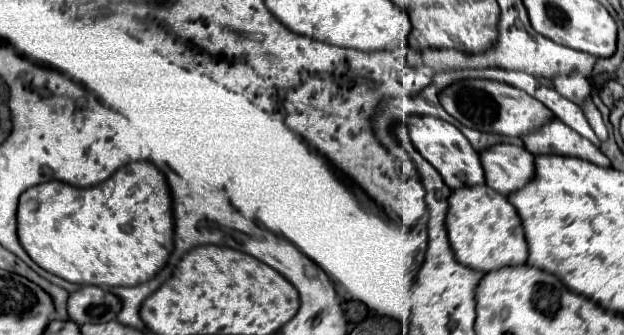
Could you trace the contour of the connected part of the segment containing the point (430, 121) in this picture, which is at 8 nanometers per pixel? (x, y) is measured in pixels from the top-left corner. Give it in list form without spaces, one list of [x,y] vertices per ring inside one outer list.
[[[413,116],[409,120],[409,134],[419,154],[431,166],[437,168],[437,172],[443,176],[443,182],[447,182],[451,190],[485,184],[485,172],[479,162],[479,152],[469,144],[469,140],[453,124],[433,116]]]

